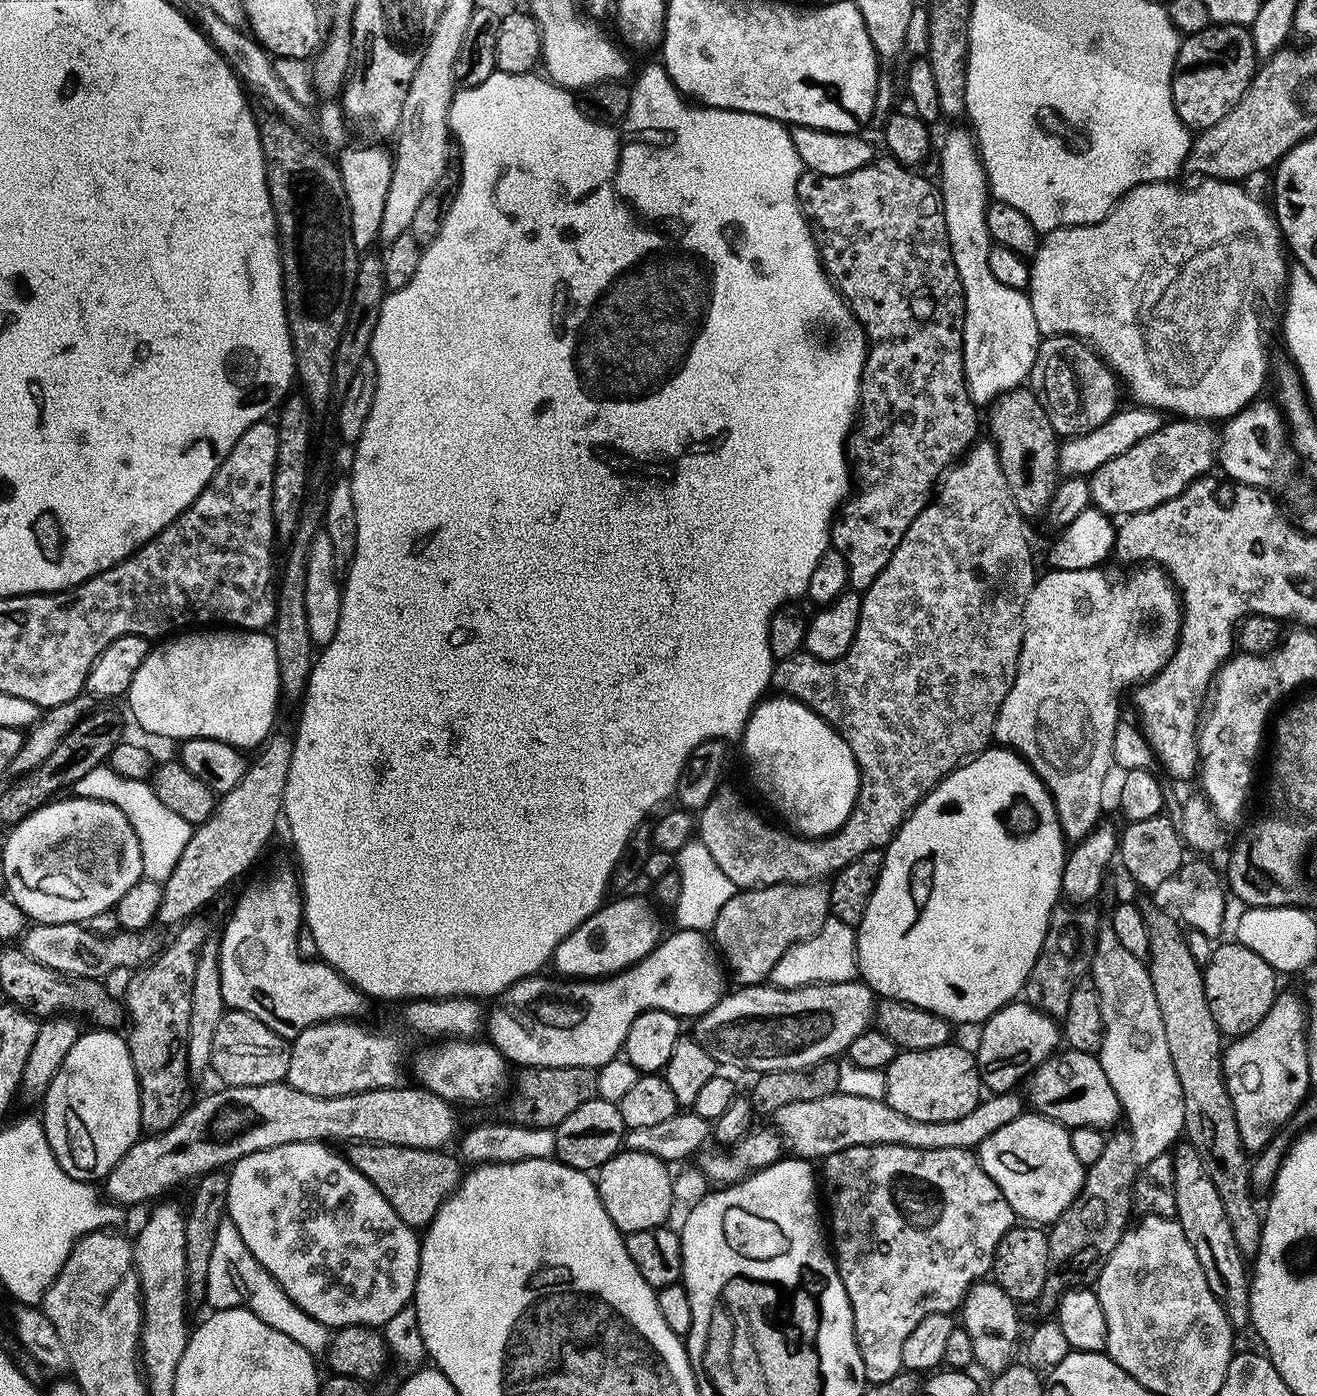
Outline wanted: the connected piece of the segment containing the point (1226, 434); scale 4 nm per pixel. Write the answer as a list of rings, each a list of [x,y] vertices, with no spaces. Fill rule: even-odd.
[[[1257,398],[1240,412],[1223,421],[1218,432],[1216,459],[1223,475],[1237,484],[1252,484],[1267,489],[1286,448],[1286,421],[1281,410],[1270,399]]]

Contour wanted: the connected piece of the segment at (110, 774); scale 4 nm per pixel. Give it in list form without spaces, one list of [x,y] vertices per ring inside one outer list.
[[[110,766],[95,768],[87,781],[86,795],[90,800],[105,800],[122,810],[134,826],[134,834],[142,850],[143,879],[165,881],[174,874],[174,866],[178,866],[178,858],[182,858],[182,850],[186,850],[186,842],[190,842],[194,828],[186,822],[186,818],[178,818],[170,806],[162,806],[158,794],[154,794],[148,780],[135,780],[120,776]]]

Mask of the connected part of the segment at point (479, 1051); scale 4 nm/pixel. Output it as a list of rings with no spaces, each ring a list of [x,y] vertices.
[[[444,1038],[435,1046],[428,1047],[432,1048],[417,1054],[412,1072],[416,1075],[417,1082],[424,1087],[423,1091],[433,1097],[455,1102],[457,1105],[484,1104],[487,1100],[502,1095],[507,1084],[509,1087],[509,1061],[505,1060],[504,1055],[491,1042],[480,1038]]]

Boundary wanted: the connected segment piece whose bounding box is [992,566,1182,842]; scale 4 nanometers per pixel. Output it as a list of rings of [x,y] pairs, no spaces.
[[[1140,566],[1137,572],[1132,572],[1121,584],[1112,584],[1110,577],[1104,573],[1103,567],[1078,570],[1048,570],[1044,576],[1037,579],[1030,590],[1030,598],[1026,602],[1024,611],[1024,637],[1020,647],[1020,657],[1016,663],[1016,677],[1010,686],[1010,694],[1006,694],[1006,702],[1002,702],[1002,710],[998,710],[998,718],[994,722],[992,735],[997,745],[1011,748],[1030,765],[1038,778],[1048,788],[1056,813],[1060,819],[1060,828],[1064,832],[1064,839],[1068,842],[1087,840],[1096,831],[1096,825],[1101,823],[1100,811],[1104,808],[1104,783],[1108,780],[1108,771],[1113,771],[1112,751],[1114,750],[1114,732],[1121,719],[1120,708],[1116,705],[1116,684],[1112,681],[1112,672],[1120,680],[1136,680],[1143,682],[1156,676],[1166,666],[1166,662],[1174,654],[1180,641],[1180,621],[1182,619],[1182,605],[1180,593],[1172,583],[1172,577],[1159,566]]]

